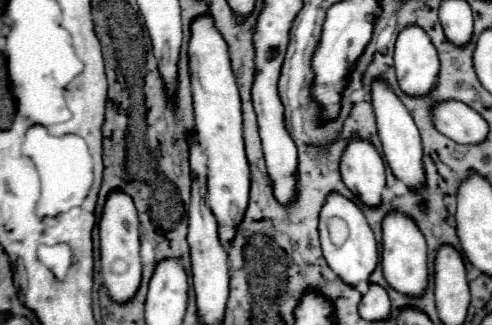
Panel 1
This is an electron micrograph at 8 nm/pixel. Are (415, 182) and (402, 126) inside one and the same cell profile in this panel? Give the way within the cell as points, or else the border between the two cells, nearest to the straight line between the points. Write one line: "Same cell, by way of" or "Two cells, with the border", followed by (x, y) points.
Same cell, by way of (400, 154)

